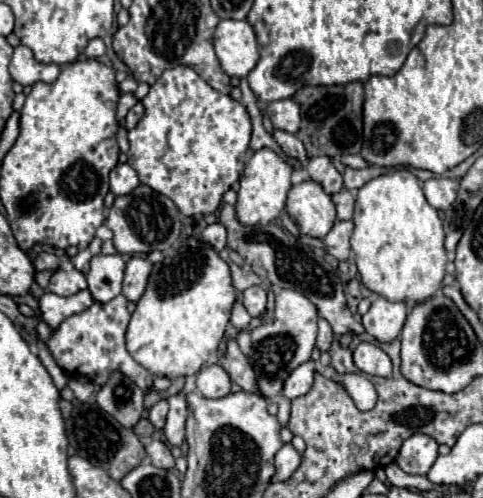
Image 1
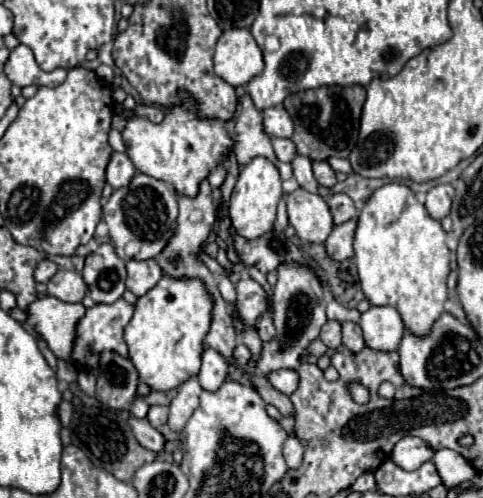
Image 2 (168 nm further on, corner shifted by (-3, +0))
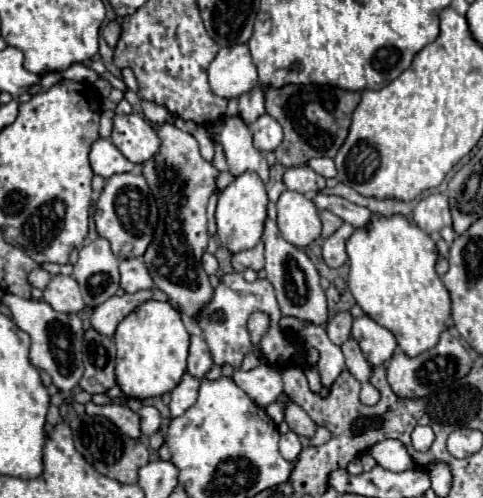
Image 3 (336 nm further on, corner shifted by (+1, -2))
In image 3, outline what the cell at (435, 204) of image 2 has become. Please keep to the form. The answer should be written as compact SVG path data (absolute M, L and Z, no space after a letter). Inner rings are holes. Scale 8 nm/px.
M432 194L424 200L420 200L412 212L412 220L426 234L430 234L430 236L438 234L444 226L452 224L448 196L446 194Z

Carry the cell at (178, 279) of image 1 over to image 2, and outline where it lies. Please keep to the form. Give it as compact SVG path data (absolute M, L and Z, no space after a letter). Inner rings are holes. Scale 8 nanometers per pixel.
M164 274L148 294L138 298L134 316L124 330L124 340L142 382L152 390L172 390L200 372L212 308L214 298L200 278L172 278Z

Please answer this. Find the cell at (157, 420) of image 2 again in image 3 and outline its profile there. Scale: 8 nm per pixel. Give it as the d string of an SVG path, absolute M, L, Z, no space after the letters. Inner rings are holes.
M142 406L138 410L138 414L140 414L140 428L142 428L142 434L144 436L152 436L154 432L158 432L162 418L160 418L160 412L156 408Z

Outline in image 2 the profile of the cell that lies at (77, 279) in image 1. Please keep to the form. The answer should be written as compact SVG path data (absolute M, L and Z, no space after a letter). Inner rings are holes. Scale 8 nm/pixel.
M58 270L48 282L48 294L64 302L80 302L86 294L86 284L78 272Z

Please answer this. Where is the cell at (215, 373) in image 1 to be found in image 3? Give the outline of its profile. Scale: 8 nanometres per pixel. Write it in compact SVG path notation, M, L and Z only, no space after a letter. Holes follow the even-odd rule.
M190 336L190 352L188 352L188 372L196 378L204 378L204 374L212 368L210 348L202 336Z

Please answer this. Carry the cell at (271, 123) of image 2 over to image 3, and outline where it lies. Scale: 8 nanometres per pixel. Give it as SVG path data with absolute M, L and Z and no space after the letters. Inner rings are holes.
M268 114L260 116L260 118L250 126L250 130L252 130L254 146L256 146L256 150L260 150L260 152L272 152L272 150L276 150L276 146L282 142L280 124L278 124L272 116L268 116Z

